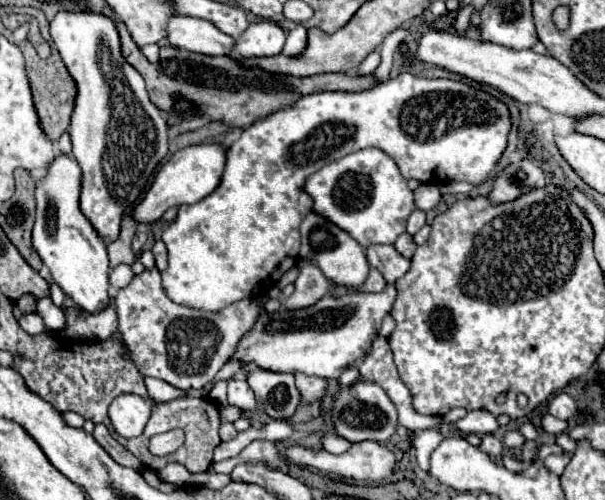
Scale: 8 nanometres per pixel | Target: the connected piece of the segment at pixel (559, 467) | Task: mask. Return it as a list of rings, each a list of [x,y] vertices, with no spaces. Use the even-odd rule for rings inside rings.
[[[549,455],[547,459],[543,459],[543,465],[545,465],[545,467],[547,467],[551,473],[555,473],[555,475],[561,475],[567,463],[569,463],[569,455],[563,455],[563,457]]]

